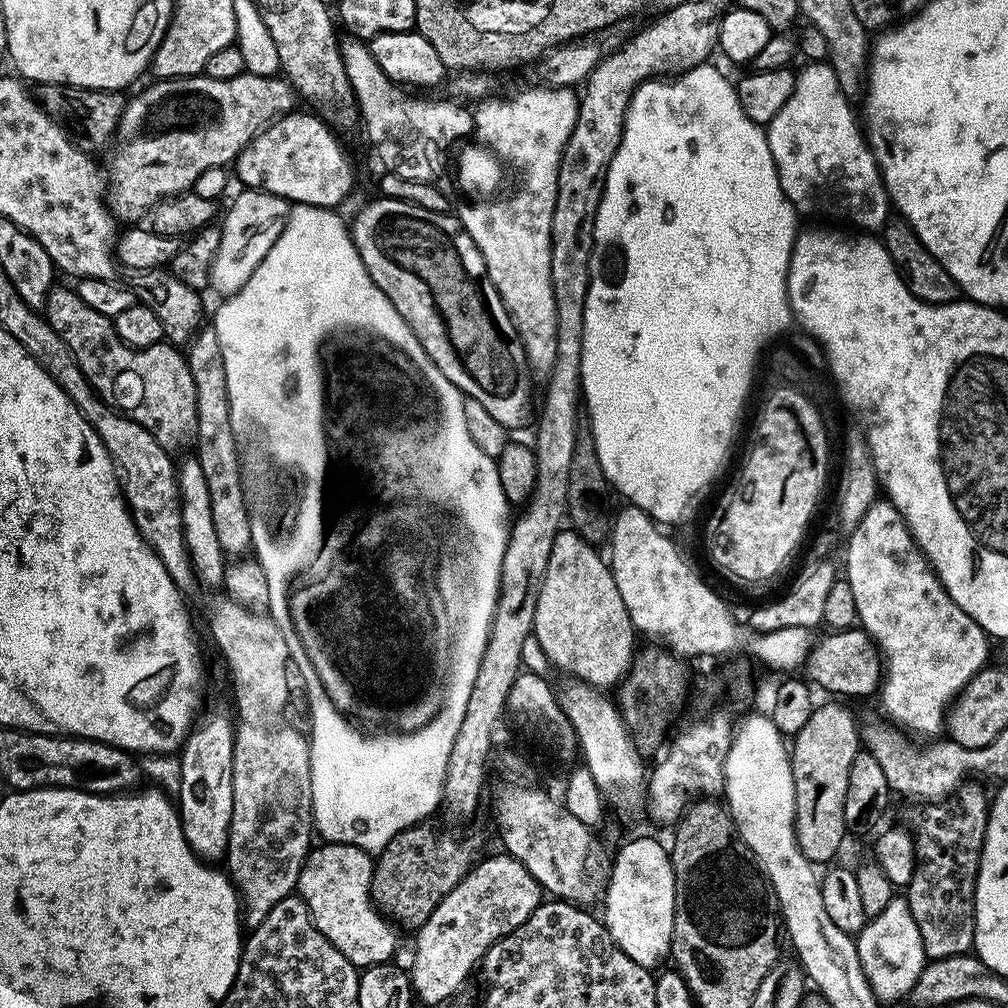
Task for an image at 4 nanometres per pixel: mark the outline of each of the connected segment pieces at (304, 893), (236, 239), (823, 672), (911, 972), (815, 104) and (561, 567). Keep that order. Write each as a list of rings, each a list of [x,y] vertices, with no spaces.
[[[354,844],[321,845],[309,851],[295,887],[300,899],[308,903],[317,930],[357,969],[389,963],[396,952],[396,932],[372,900],[373,857]]]
[[[258,188],[240,191],[244,192],[237,194],[236,201],[229,206],[228,213],[224,216],[224,224],[219,225],[220,245],[208,274],[209,285],[224,292],[223,294],[231,294],[247,282],[250,274],[262,262],[262,258],[266,258],[270,246],[274,246],[274,242],[282,234],[290,211],[289,201],[273,192]]]
[[[859,626],[843,630],[832,630],[815,641],[806,661],[807,679],[817,689],[837,692],[840,696],[868,696],[877,691],[882,679],[882,661],[879,651],[868,633]]]
[[[893,898],[887,904],[886,910],[882,910],[882,914],[871,917],[865,923],[863,930],[855,937],[855,942],[856,949],[858,950],[858,958],[862,962],[862,970],[874,990],[876,999],[881,1002],[900,1000],[903,996],[905,999],[918,982],[918,978],[922,974],[926,963],[924,947],[922,946],[922,934],[914,922],[914,914],[910,914],[910,906],[907,899]]]
[[[808,62],[803,65],[804,69],[799,69],[796,77],[796,85],[790,94],[790,98],[782,106],[782,110],[778,110],[778,114],[773,120],[766,125],[766,135],[768,145],[770,146],[770,154],[776,163],[778,170],[778,178],[782,190],[786,194],[786,198],[792,203],[792,207],[797,213],[808,216],[837,216],[840,220],[849,220],[852,224],[857,224],[860,230],[880,230],[888,223],[890,219],[890,201],[888,191],[884,189],[884,181],[880,178],[880,167],[876,165],[876,159],[872,157],[872,149],[868,147],[868,141],[865,133],[862,131],[861,121],[852,113],[849,97],[845,96],[844,91],[840,88],[840,83],[836,77],[836,71],[832,69],[831,63],[828,62]]]
[[[576,531],[557,532],[536,596],[532,632],[552,666],[584,684],[609,690],[628,675],[638,632],[615,586],[611,567],[596,552]]]

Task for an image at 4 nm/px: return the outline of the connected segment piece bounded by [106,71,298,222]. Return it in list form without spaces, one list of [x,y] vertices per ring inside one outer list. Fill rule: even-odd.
[[[242,71],[240,75],[226,78],[225,80],[216,80],[213,77],[201,74],[199,76],[183,76],[177,80],[156,80],[152,82],[145,92],[137,94],[133,100],[129,99],[124,106],[124,113],[120,115],[120,126],[118,135],[115,137],[114,143],[111,145],[108,156],[108,172],[106,168],[106,203],[115,219],[123,222],[123,220],[132,220],[128,222],[136,222],[140,215],[147,213],[161,198],[171,198],[177,194],[183,194],[191,189],[192,183],[198,178],[198,174],[202,174],[202,170],[210,170],[218,168],[235,161],[240,155],[245,144],[261,131],[269,122],[277,119],[281,114],[288,114],[293,111],[294,105],[297,103],[298,97],[291,84],[287,79],[281,78],[279,75],[274,76],[255,76],[252,72]]]

